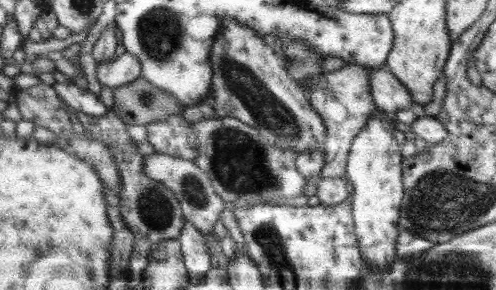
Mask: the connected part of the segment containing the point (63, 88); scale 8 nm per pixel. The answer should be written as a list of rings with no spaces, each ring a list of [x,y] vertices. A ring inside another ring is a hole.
[[[60,80],[53,85],[59,98],[63,99],[75,112],[83,112],[93,116],[104,115],[109,108],[93,92],[81,89],[73,82]]]

